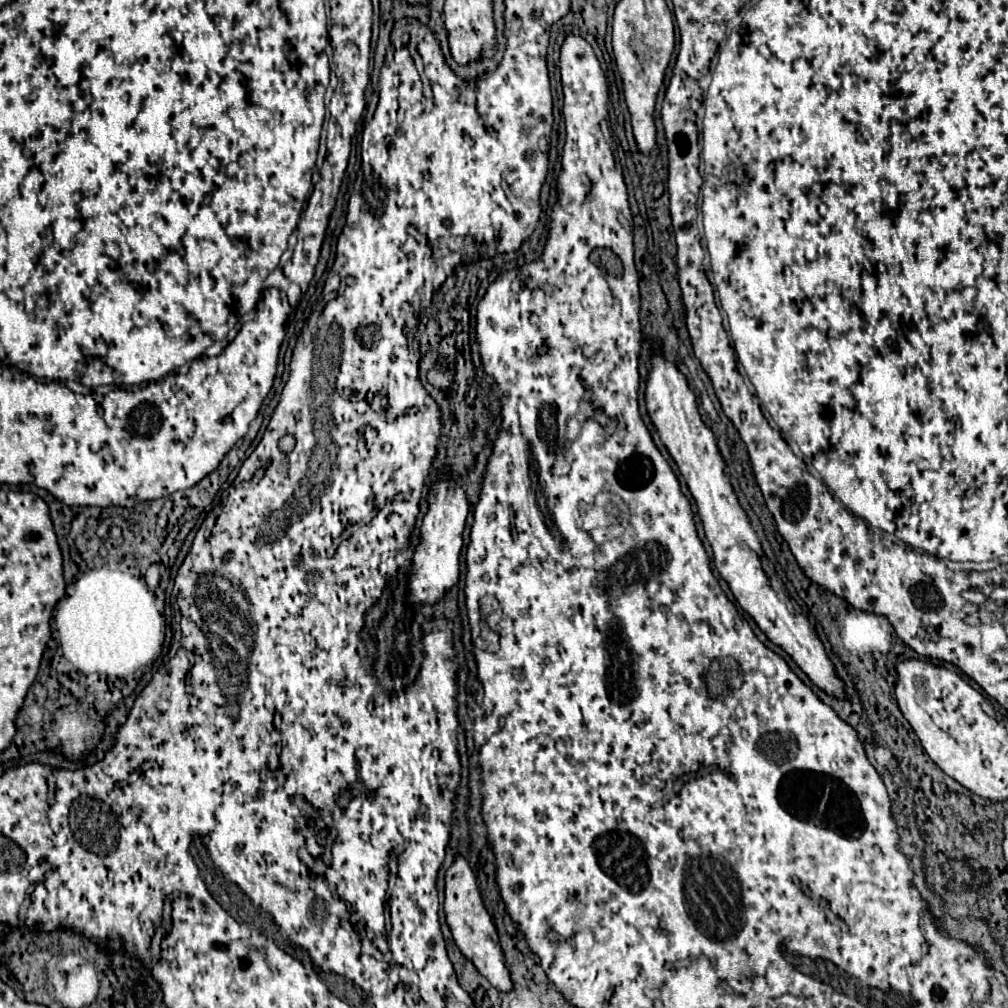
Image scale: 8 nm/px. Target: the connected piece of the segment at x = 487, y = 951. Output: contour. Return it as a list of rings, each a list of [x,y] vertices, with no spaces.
[[[456,857],[452,867],[446,871],[446,891],[444,891],[444,913],[446,921],[450,925],[452,937],[462,951],[464,957],[468,957],[476,969],[502,993],[512,991],[512,975],[508,971],[508,961],[504,953],[500,951],[500,939],[496,925],[492,923],[492,917],[488,915],[484,901],[480,899],[480,889],[476,887],[476,875],[470,869],[468,861],[464,857]]]

